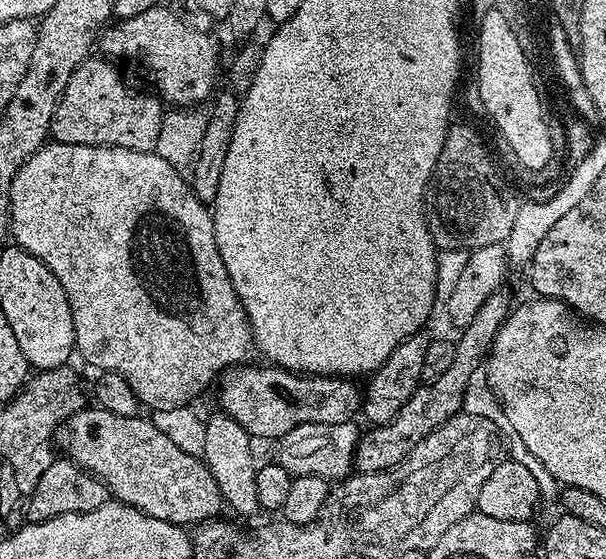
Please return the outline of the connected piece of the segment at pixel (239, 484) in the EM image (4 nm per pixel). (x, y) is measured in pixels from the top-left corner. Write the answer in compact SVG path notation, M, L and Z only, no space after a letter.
M222 411L207 417L204 425L205 447L202 458L207 468L217 482L218 490L226 503L226 506L239 515L251 515L257 513L259 500L257 499L256 475L258 473L257 460L253 455L253 439L249 433L236 420Z

